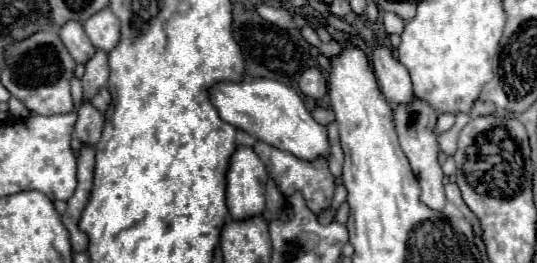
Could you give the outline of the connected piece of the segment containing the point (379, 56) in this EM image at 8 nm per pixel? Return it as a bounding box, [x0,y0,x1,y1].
[372,44,412,104]

